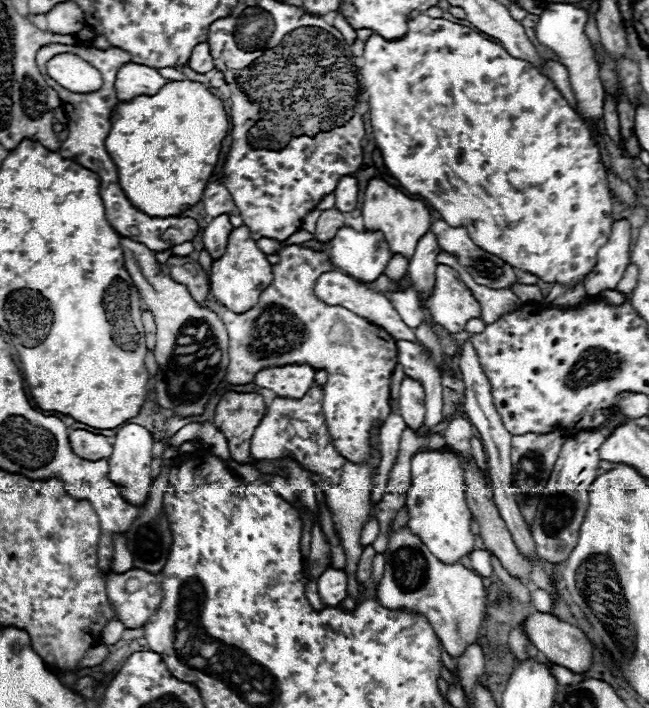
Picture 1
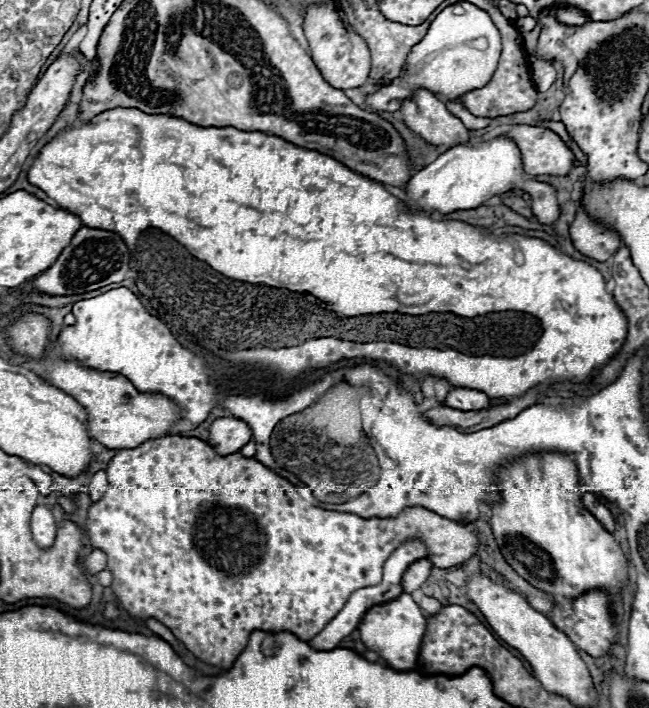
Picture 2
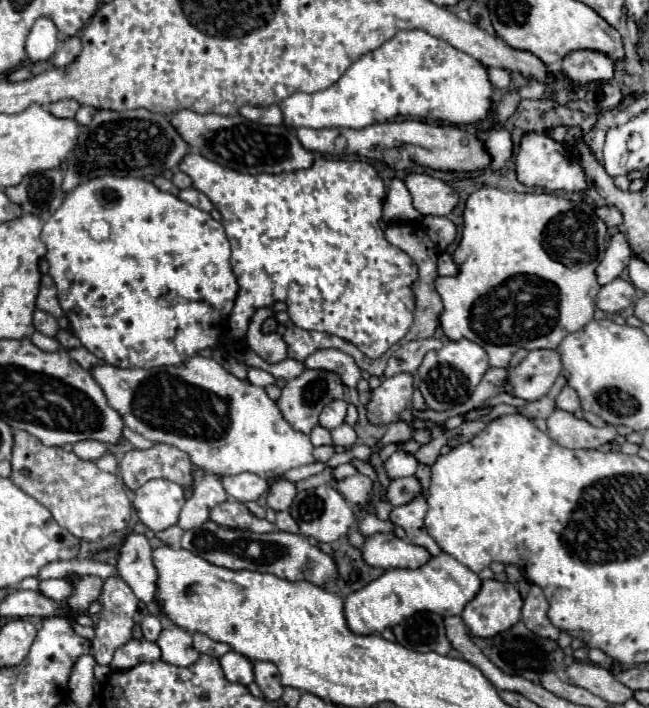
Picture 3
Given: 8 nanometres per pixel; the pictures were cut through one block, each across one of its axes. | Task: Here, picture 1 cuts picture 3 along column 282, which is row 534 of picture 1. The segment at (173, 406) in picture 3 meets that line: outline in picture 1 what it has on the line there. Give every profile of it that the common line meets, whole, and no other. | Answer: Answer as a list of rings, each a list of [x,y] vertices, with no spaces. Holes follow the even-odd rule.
[[[418,452],[410,460],[412,486],[406,498],[410,514],[408,528],[420,536],[420,540],[440,558],[442,562],[458,562],[474,550],[474,534],[470,530],[472,514],[466,506],[464,472],[452,452]]]

